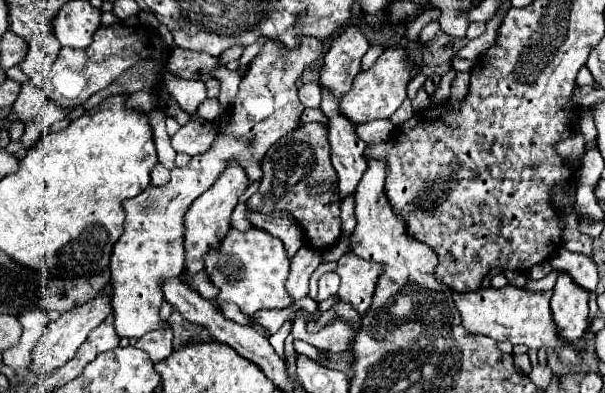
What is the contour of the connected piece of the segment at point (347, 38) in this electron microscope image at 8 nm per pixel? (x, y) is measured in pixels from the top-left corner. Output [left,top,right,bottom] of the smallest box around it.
[319,26,369,96]

